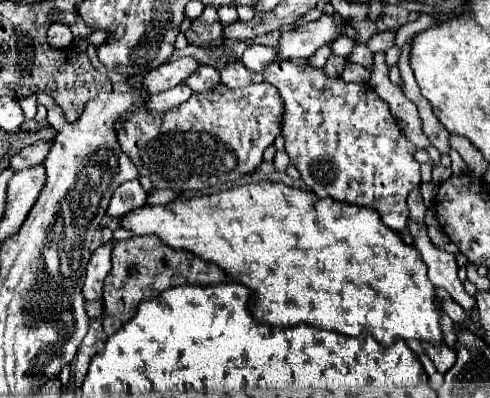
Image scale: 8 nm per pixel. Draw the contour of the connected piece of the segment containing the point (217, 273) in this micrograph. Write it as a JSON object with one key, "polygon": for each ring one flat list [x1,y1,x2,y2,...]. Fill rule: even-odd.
{"polygon":[[143,235,143,237,131,237,127,241,119,241,113,247,113,269,105,279,105,291,103,291,103,303,105,303,105,315,103,315,103,327,107,335,117,333,137,311,137,305,147,299,155,299,159,293,179,287,179,285,217,285,227,279,225,271,215,265,199,259,191,251,175,251,169,245,163,245,159,237,155,235],[127,265,135,267,135,273,127,277]]}

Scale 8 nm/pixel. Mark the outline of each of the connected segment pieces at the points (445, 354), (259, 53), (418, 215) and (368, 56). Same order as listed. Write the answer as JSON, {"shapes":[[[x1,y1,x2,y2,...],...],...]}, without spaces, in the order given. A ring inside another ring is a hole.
{"shapes":[[[423,343,423,349,429,355,429,359,435,363,439,373,447,373,447,369,451,369,451,365,455,363,455,351,449,349,447,345,427,345,427,343]],[[251,45,251,47,247,47,247,51,243,53,241,63,243,63,247,69,251,69,253,73,261,73,273,59,277,59,277,57,275,57,275,49,265,47,265,45]],[[415,189,415,191,409,193,409,211,411,211,411,219,413,219,413,221,423,223,423,215,425,215,427,207,425,207,425,203,423,203,423,197,421,197,419,189]],[[359,43,359,45,355,47,355,51,353,51,353,55,349,57,349,61,359,63,359,65,363,65,363,67,371,69,371,67,373,67,373,53,367,49,367,45]]]}

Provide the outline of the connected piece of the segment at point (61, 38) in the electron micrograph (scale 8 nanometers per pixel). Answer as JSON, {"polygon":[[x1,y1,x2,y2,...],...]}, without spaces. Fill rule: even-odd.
{"polygon":[[51,25,47,43,53,49,67,49,73,43,73,37,71,37,71,31,67,29,67,25]]}

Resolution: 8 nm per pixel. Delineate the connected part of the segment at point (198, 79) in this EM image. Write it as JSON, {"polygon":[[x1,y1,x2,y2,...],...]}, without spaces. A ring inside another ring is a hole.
{"polygon":[[199,65,199,69,187,77,185,85,189,85,193,93,205,93,213,85,219,85,219,71,213,65]]}

